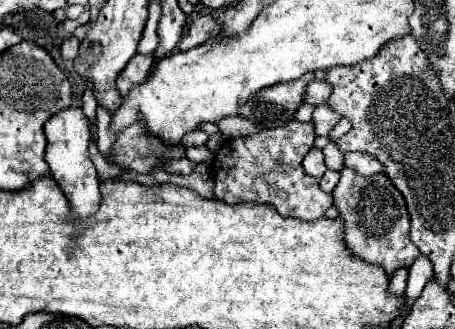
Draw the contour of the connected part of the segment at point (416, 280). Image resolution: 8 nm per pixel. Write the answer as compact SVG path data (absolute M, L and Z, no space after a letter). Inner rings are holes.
M420 255L412 265L410 265L410 277L408 277L408 285L406 285L406 297L408 299L418 299L422 289L426 287L426 283L430 283L430 279L434 279L432 273L432 263Z

